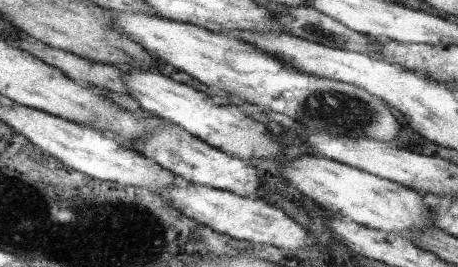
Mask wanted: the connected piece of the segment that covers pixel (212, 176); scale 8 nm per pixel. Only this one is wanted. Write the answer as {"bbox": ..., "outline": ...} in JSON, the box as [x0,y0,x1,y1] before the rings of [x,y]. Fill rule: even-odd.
{"bbox":[134,118,263,198],"outline":[[[161,118],[161,126],[157,126],[153,132],[143,136],[143,140],[135,146],[134,150],[139,151],[143,157],[157,161],[157,165],[161,165],[167,171],[181,176],[192,184],[206,185],[246,198],[263,197],[257,193],[259,185],[263,182],[259,179],[259,171],[256,167],[206,144],[169,120]]]}

